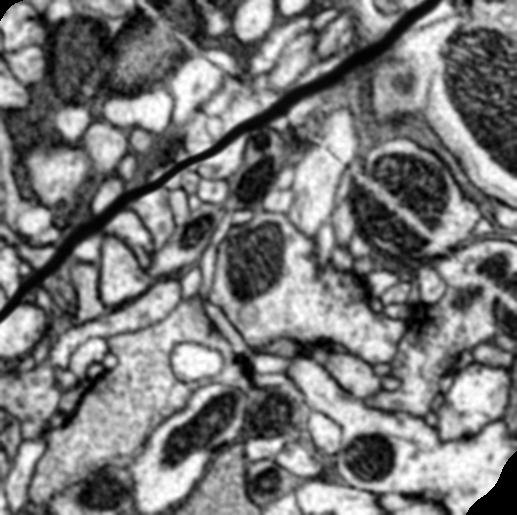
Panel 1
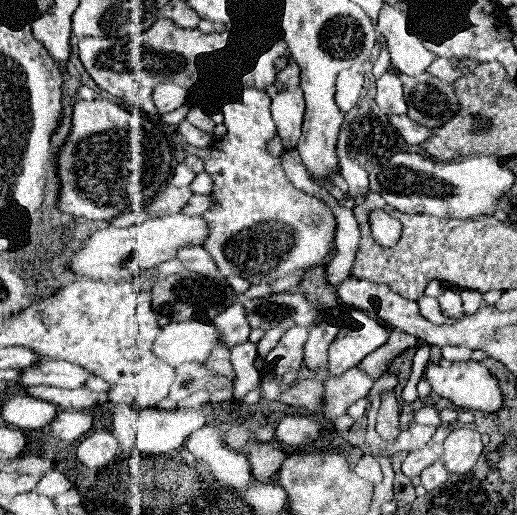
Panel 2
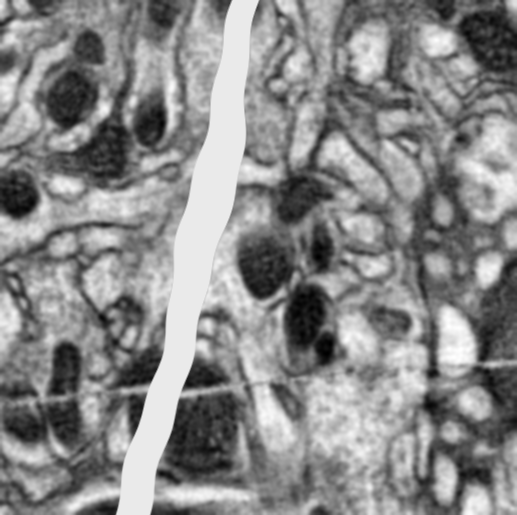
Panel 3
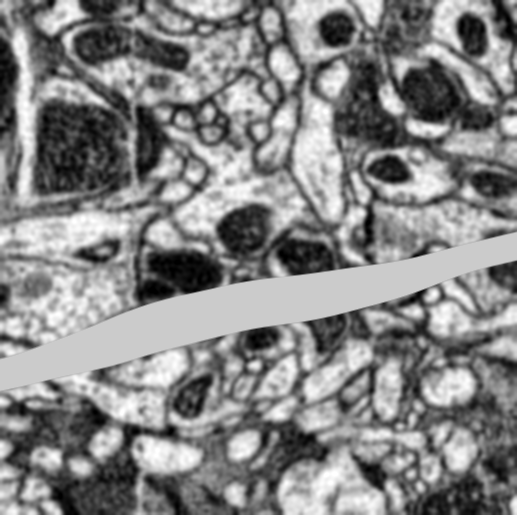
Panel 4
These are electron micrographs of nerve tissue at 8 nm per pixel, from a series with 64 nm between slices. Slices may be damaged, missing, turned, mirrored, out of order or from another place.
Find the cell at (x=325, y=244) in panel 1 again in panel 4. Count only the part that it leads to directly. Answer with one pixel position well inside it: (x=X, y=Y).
(x=173, y=193)

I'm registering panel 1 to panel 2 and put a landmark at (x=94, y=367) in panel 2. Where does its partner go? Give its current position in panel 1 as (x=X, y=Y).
(x=292, y=76)

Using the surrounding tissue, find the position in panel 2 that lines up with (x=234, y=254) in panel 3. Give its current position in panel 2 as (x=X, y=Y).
(x=269, y=217)

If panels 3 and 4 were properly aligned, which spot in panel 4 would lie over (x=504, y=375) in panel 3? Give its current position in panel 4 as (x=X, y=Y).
(x=126, y=494)

